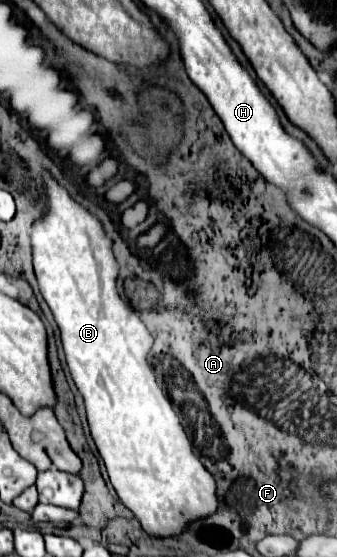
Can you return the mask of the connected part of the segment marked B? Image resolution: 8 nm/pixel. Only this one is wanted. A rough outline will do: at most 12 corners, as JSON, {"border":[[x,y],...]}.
{"border":[[49,172],[33,268],[119,500],[217,512],[101,222]]}

